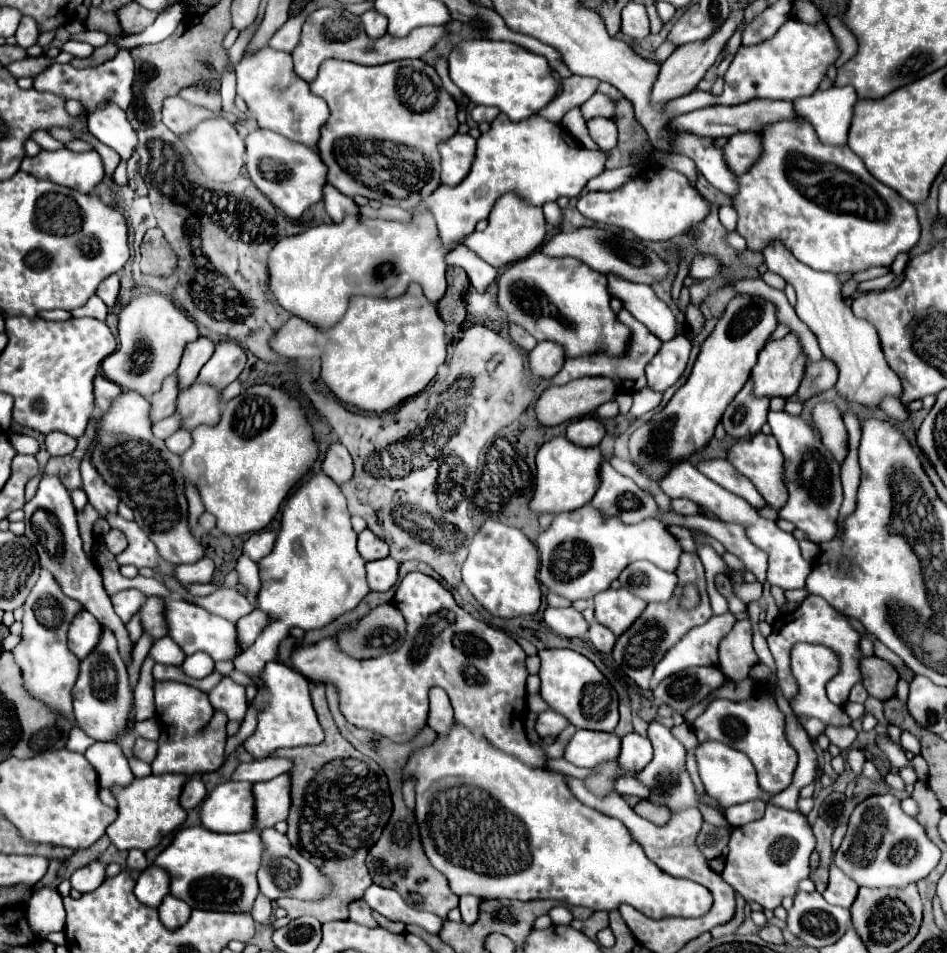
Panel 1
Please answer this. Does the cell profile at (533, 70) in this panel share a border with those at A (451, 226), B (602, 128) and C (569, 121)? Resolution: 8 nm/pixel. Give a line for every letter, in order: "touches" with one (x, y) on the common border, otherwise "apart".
A: touches (520, 119)
B: apart
C: apart

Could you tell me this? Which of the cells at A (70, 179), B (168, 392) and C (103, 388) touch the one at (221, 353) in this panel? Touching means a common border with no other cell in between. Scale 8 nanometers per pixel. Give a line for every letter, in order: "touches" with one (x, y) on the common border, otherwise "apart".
A: apart
B: apart
C: apart

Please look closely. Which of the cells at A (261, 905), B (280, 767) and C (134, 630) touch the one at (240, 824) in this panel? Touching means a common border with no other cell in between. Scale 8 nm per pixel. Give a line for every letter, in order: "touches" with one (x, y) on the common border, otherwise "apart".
A: apart
B: touches (240, 781)
C: apart

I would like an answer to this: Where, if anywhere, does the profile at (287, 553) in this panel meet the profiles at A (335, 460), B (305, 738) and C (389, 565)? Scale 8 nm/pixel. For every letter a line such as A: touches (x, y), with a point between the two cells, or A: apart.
A: touches (329, 477)
B: touches (264, 668)
C: touches (366, 577)

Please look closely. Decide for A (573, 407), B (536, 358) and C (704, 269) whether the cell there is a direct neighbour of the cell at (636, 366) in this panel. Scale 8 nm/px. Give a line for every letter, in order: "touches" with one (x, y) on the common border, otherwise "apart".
A: touches (589, 376)
B: touches (559, 370)
C: apart

